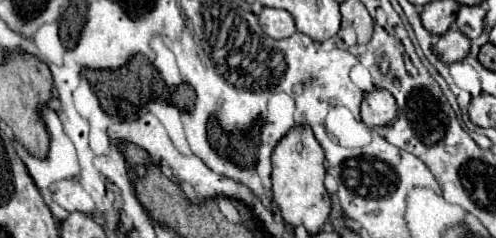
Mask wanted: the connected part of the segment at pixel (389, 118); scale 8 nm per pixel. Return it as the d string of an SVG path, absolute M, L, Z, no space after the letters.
M373 90L361 102L361 120L367 126L387 126L397 118L397 102L387 90Z

